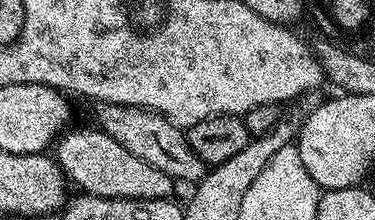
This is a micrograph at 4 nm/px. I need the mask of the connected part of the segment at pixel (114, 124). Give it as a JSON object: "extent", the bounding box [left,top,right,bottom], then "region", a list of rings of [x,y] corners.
{"extent":[92,102,207,183],"region":[[[96,102],[92,108],[94,124],[103,133],[110,135],[117,143],[122,144],[127,151],[131,152],[131,155],[143,159],[145,163],[151,163],[153,167],[158,167],[159,170],[178,182],[196,183],[205,176],[207,166],[191,151],[186,132],[180,126],[172,124],[165,116],[148,109],[105,102]]]}

